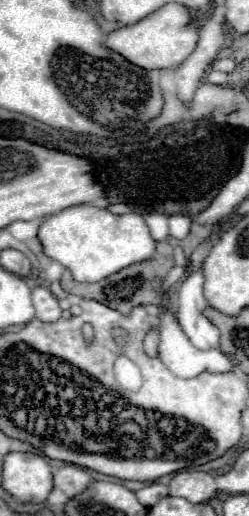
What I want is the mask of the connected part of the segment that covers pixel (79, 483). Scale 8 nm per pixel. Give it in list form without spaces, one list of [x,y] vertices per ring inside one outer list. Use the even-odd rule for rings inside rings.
[[[64,465],[54,471],[54,487],[64,491],[68,497],[84,491],[90,481],[92,477],[88,475],[88,469],[82,469],[78,465]]]

